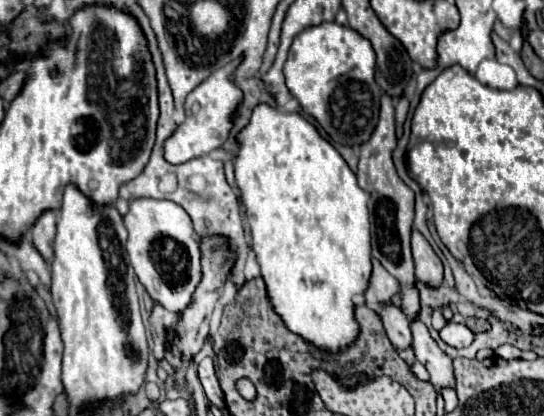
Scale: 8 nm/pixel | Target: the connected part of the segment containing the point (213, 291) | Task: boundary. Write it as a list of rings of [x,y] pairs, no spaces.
[[[205,238],[201,240],[201,262],[203,262],[203,280],[195,290],[195,302],[183,312],[183,316],[179,318],[177,330],[175,330],[175,344],[181,352],[181,356],[195,356],[195,352],[199,352],[205,344],[205,338],[209,336],[209,322],[211,322],[211,314],[213,308],[227,284],[227,270],[231,268],[231,262],[235,262],[235,254],[229,250],[229,244],[225,238]]]

